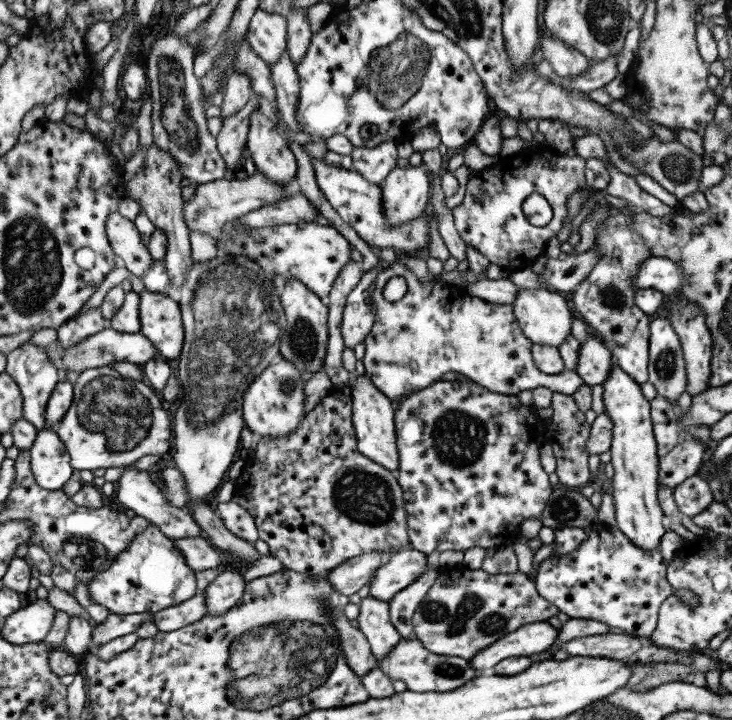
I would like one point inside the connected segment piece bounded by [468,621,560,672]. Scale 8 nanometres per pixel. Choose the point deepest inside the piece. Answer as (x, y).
(536, 637)

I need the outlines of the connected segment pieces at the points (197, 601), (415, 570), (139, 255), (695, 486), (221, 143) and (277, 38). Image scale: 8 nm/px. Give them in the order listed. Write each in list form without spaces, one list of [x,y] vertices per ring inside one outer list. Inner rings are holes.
[[[196,593],[189,601],[165,608],[152,614],[152,623],[158,631],[171,632],[197,621],[207,612],[202,593]]]
[[[410,547],[387,555],[371,578],[368,596],[388,604],[396,592],[402,591],[426,572],[428,557]]]
[[[117,211],[107,215],[104,229],[111,250],[118,256],[133,276],[142,278],[144,272],[152,265],[152,256],[147,250],[133,221],[128,221]]]
[[[691,476],[672,488],[672,497],[678,512],[692,517],[705,510],[712,503],[710,488],[705,479]]]
[[[252,93],[240,111],[230,117],[221,118],[221,130],[214,139],[216,149],[226,164],[226,170],[232,170],[238,158],[245,152],[249,117],[259,107],[259,98],[258,94]]]
[[[257,7],[248,22],[244,38],[263,62],[271,64],[286,50],[285,19]]]

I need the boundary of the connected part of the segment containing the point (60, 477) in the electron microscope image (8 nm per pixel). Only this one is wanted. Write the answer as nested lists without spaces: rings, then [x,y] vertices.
[[[50,429],[37,431],[30,454],[30,472],[37,486],[44,489],[61,489],[71,478],[69,455],[59,437]]]

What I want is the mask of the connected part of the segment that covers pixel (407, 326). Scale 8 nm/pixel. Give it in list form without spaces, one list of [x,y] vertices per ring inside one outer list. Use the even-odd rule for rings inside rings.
[[[395,262],[375,277],[370,294],[375,320],[369,335],[363,340],[365,355],[361,363],[364,369],[363,376],[392,404],[397,404],[415,390],[427,388],[429,384],[441,380],[441,376],[447,372],[464,375],[490,392],[515,396],[521,391],[531,391],[540,387],[551,390],[552,394],[559,392],[571,396],[577,388],[585,386],[581,377],[575,375],[574,371],[565,369],[559,374],[551,375],[544,374],[535,367],[531,359],[532,343],[519,330],[510,304],[495,304],[481,300],[471,296],[459,284],[443,284],[439,283],[439,279],[438,275],[433,275],[429,280],[422,282],[407,267]],[[391,281],[399,281],[404,287],[404,295],[395,303],[389,303],[382,297],[383,285]]]

